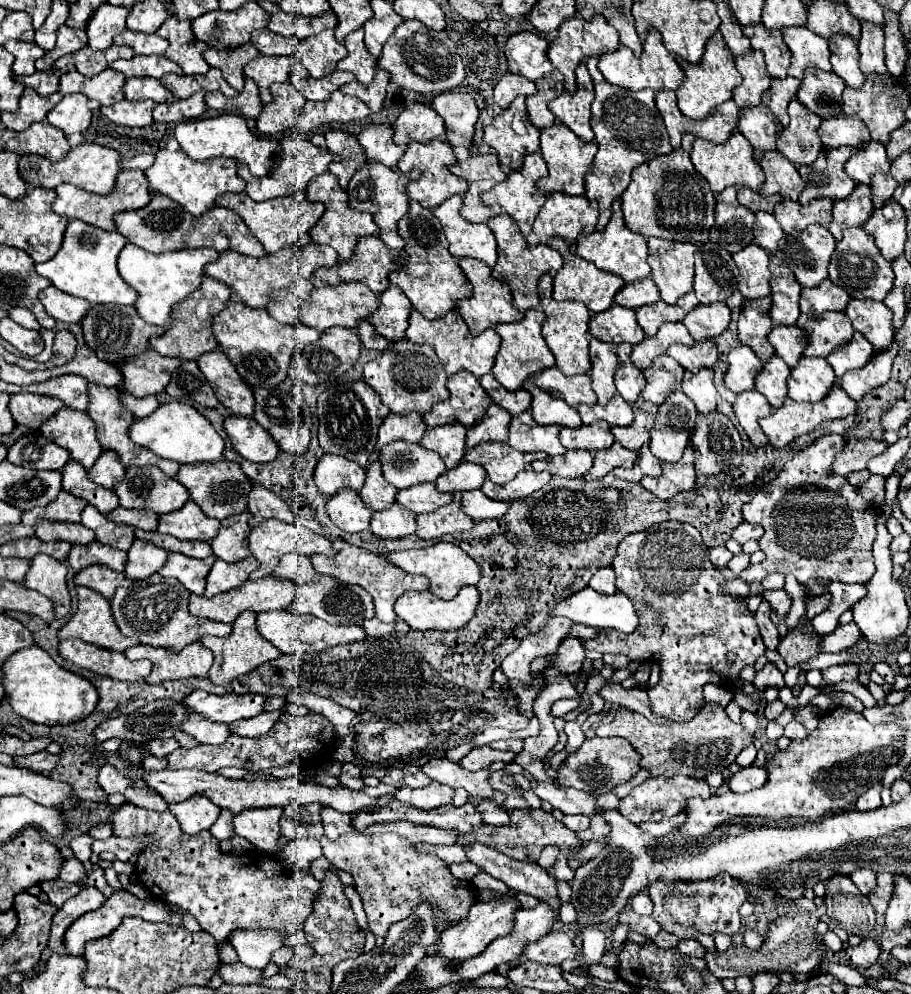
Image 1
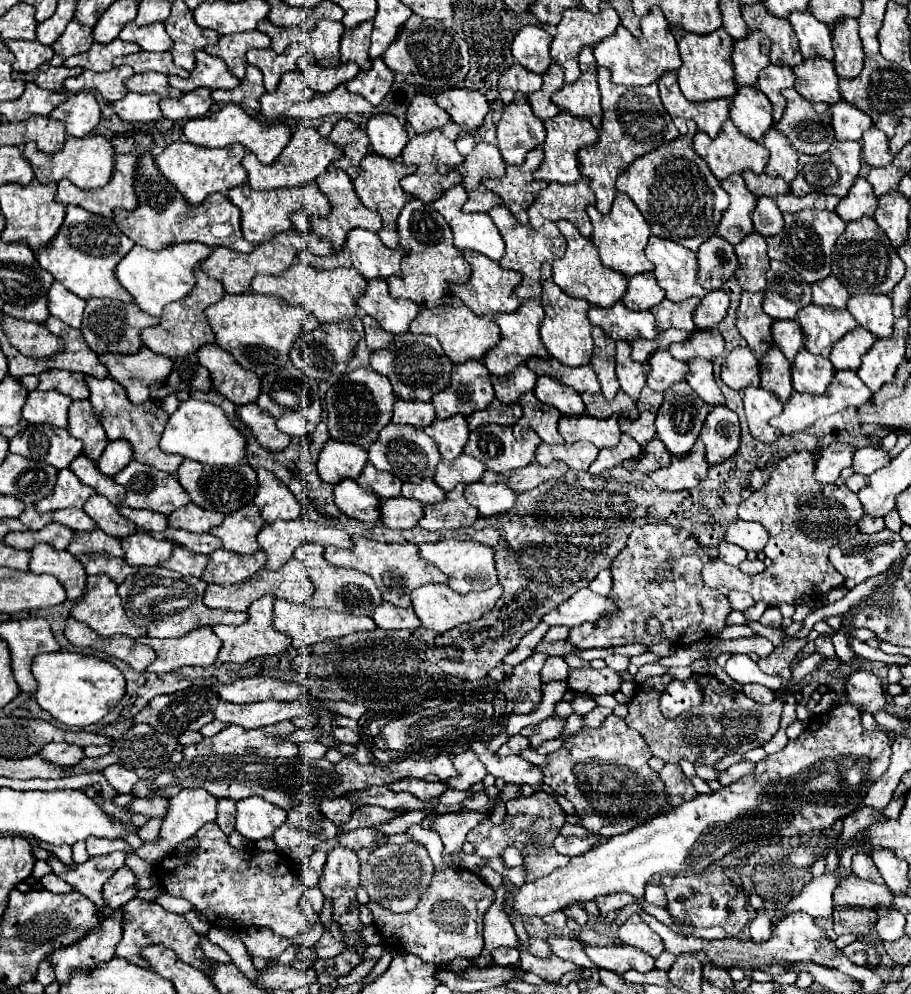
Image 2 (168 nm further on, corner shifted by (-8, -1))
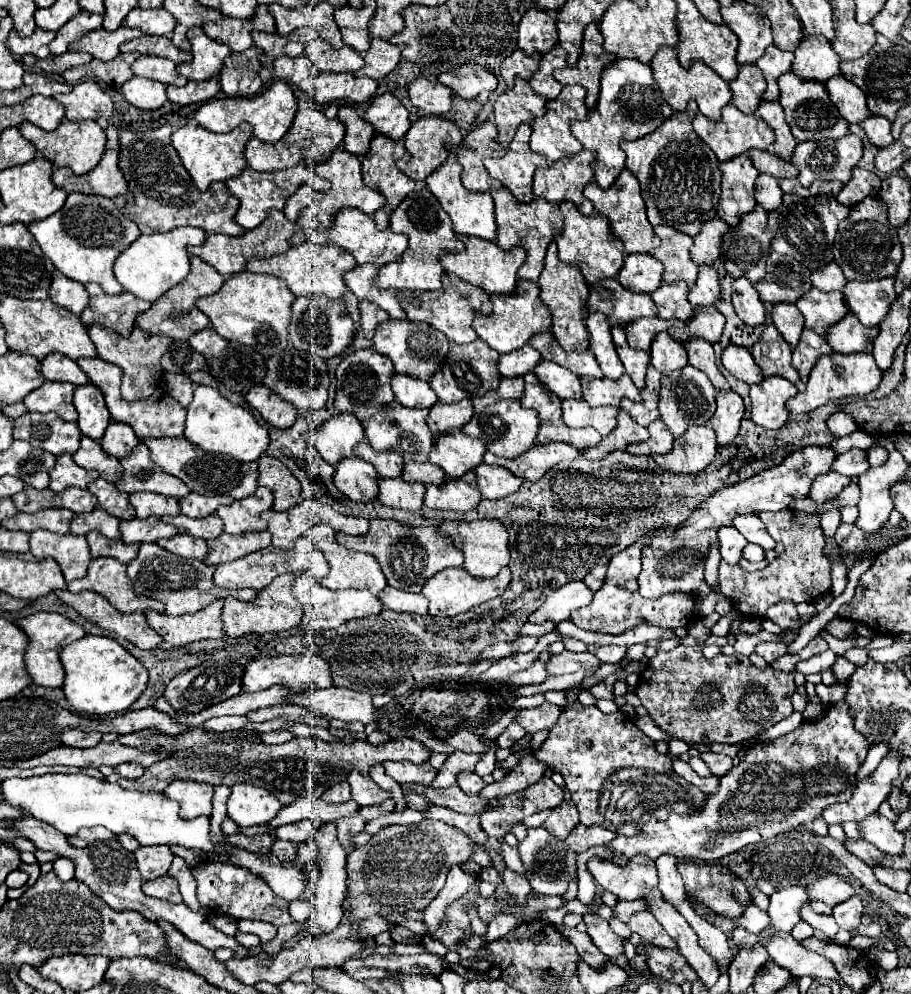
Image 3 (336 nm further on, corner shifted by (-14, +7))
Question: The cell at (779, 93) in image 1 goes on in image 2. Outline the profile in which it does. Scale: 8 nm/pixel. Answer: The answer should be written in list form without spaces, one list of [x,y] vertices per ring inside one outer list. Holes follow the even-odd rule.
[[[770,64],[768,68],[764,68],[764,72],[760,72],[760,80],[756,82],[756,86],[772,102],[772,118],[776,122],[782,118],[784,104],[786,104],[786,100],[782,96],[782,88],[784,86],[792,86],[792,84],[794,84],[794,72],[788,66],[774,66],[774,64]]]

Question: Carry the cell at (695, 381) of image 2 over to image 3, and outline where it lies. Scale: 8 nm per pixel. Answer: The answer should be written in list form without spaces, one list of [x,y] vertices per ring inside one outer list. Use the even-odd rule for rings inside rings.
[[[686,340],[684,348],[688,352],[688,364],[702,370],[710,378],[710,382],[714,384],[716,390],[730,390],[730,384],[726,382],[726,378],[722,376],[722,372],[716,366],[716,358],[714,358],[714,350],[712,350],[710,342]]]

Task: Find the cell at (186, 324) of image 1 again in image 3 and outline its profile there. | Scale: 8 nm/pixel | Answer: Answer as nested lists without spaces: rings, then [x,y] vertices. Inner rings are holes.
[[[192,256],[190,262],[190,274],[186,276],[186,280],[182,284],[178,284],[174,290],[166,292],[166,296],[162,296],[162,300],[154,302],[152,308],[148,312],[144,312],[144,316],[138,316],[136,326],[140,326],[144,332],[148,334],[158,334],[158,336],[170,336],[174,340],[188,340],[190,336],[194,336],[196,332],[204,330],[210,326],[210,320],[206,318],[206,314],[202,314],[196,308],[196,300],[204,298],[204,296],[212,296],[216,294],[224,284],[224,276],[218,274],[210,264],[206,264],[204,260]]]

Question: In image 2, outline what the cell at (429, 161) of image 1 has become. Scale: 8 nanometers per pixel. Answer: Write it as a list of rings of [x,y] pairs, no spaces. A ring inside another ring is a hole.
[[[432,130],[432,132],[426,132],[426,134],[418,134],[418,136],[410,138],[408,144],[406,144],[406,148],[402,150],[402,162],[404,164],[418,166],[414,174],[408,174],[408,176],[402,178],[402,188],[410,196],[414,196],[418,200],[424,200],[426,204],[432,204],[444,190],[448,190],[452,186],[452,182],[448,180],[448,174],[454,172],[462,164],[462,160],[464,158],[456,150],[454,142],[448,140],[440,130]]]

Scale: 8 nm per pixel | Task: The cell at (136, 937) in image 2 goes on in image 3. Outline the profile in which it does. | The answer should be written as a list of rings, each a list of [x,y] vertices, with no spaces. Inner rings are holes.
[[[162,876],[160,880],[152,880],[152,882],[144,882],[142,884],[142,892],[146,896],[154,896],[154,898],[162,898],[168,902],[182,902],[182,894],[178,890],[178,882],[170,876]]]

